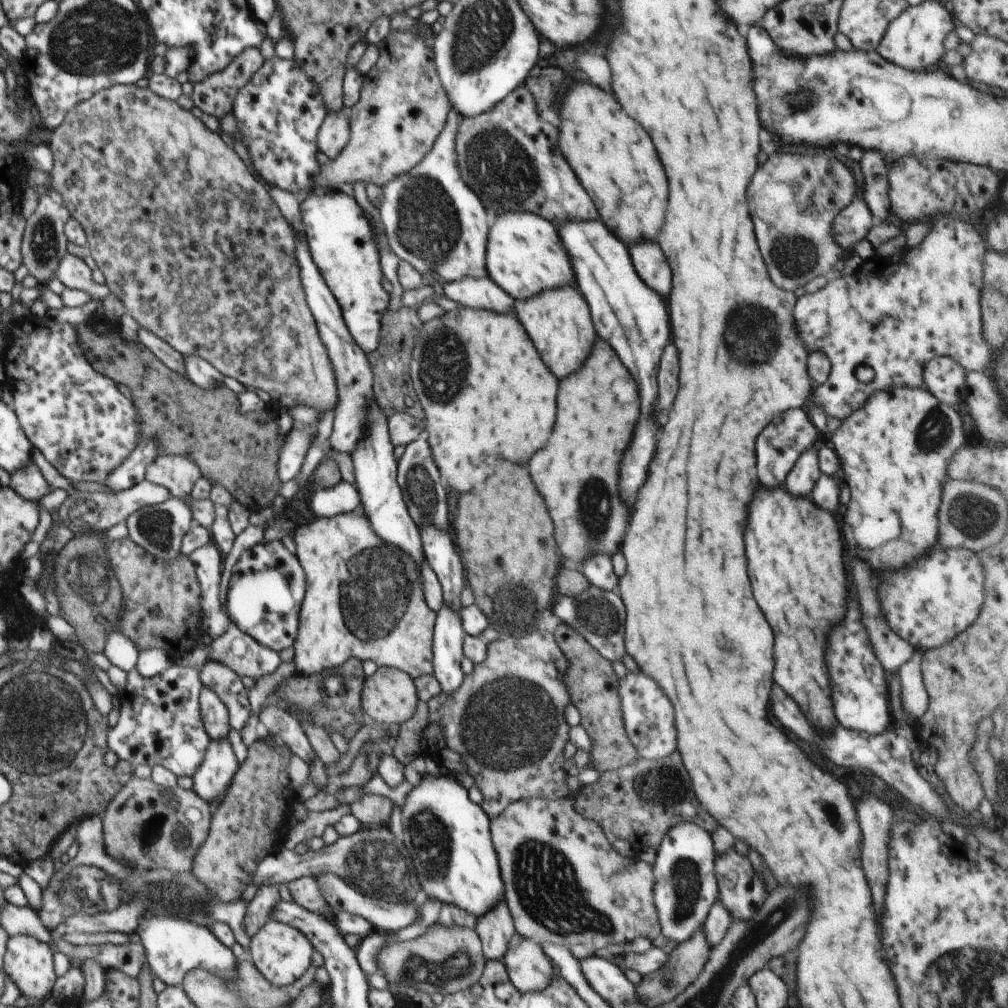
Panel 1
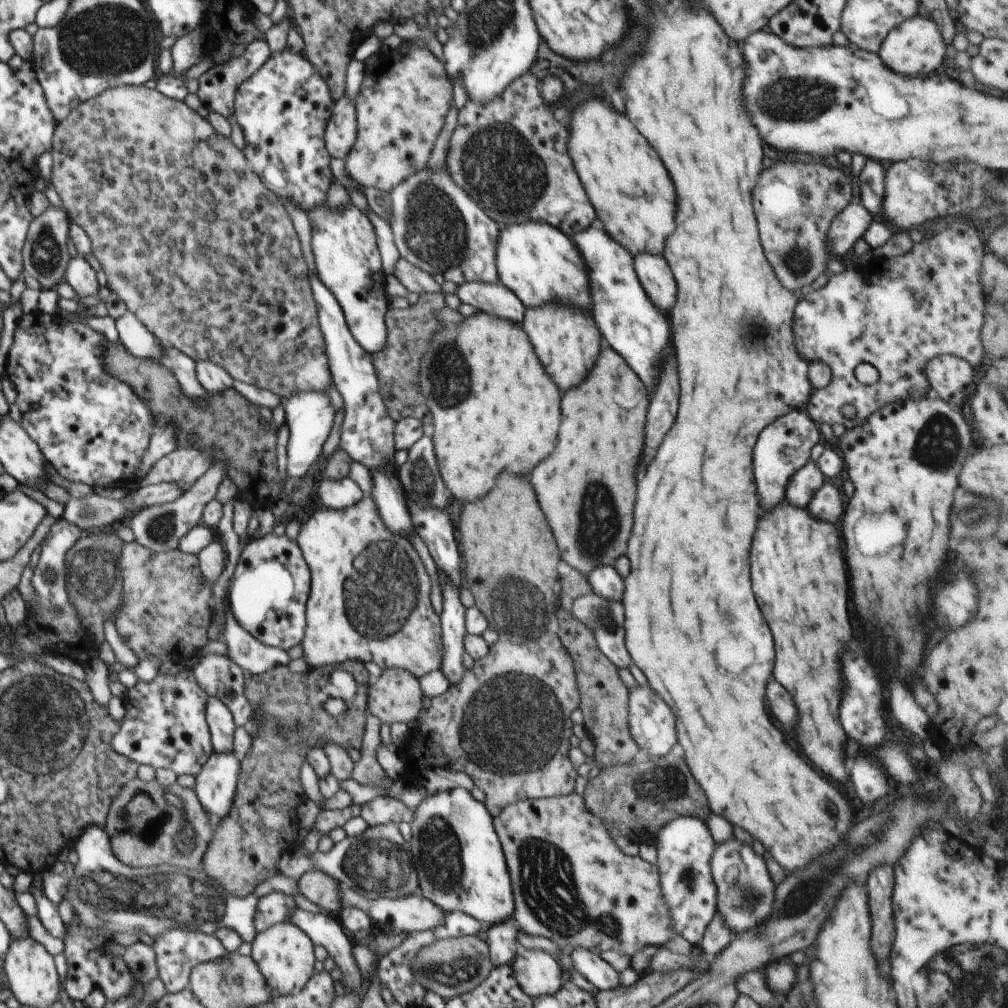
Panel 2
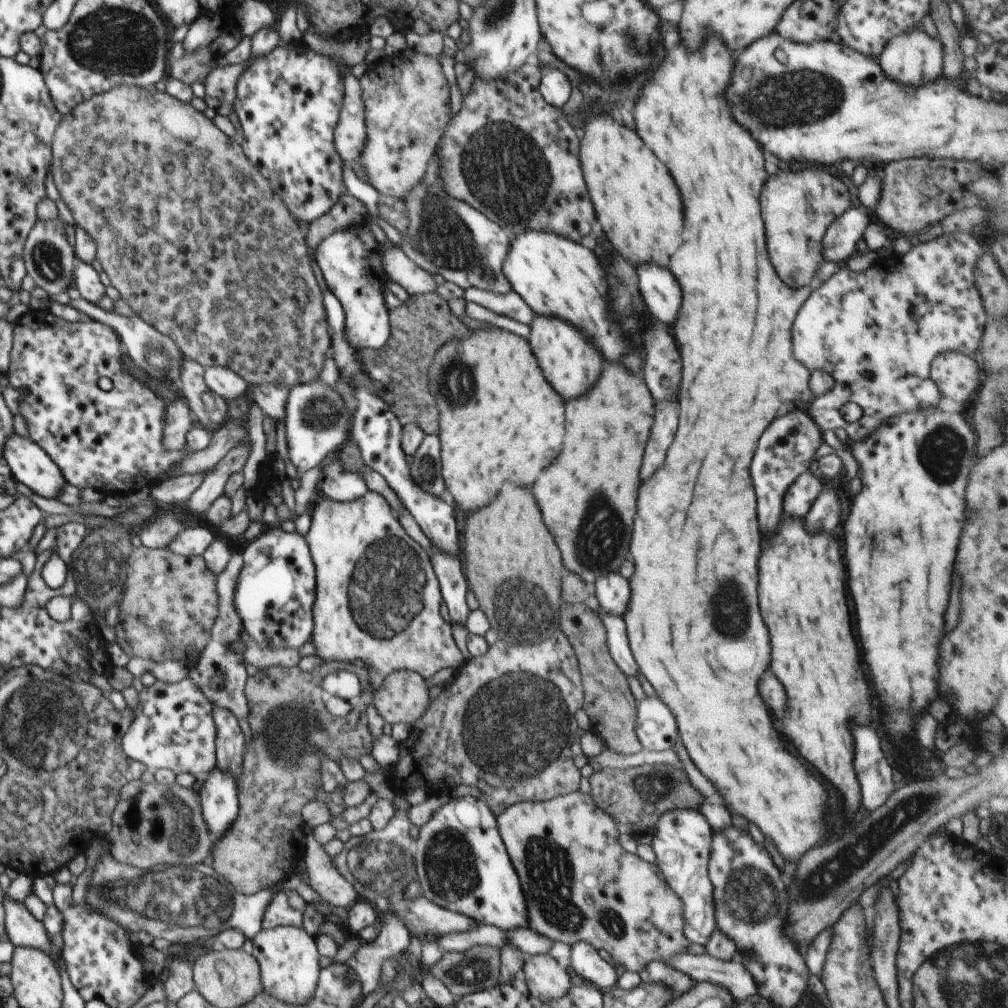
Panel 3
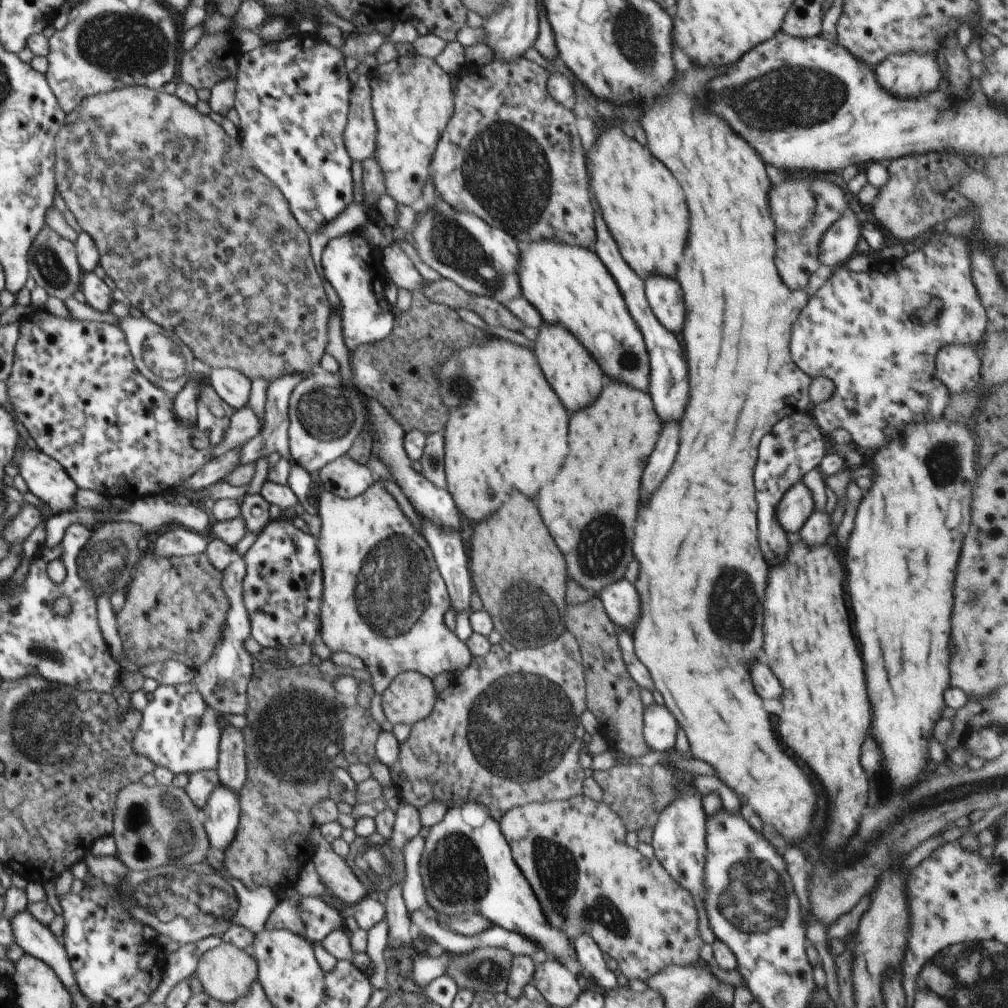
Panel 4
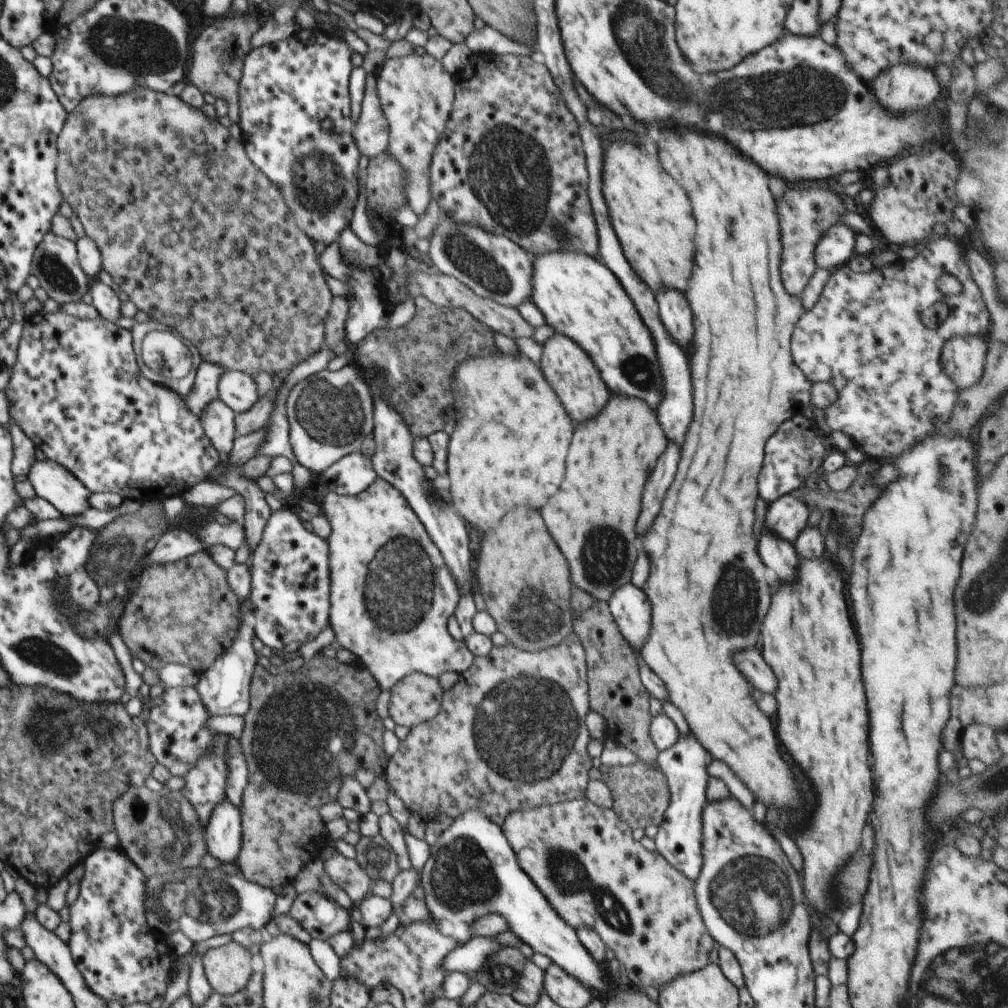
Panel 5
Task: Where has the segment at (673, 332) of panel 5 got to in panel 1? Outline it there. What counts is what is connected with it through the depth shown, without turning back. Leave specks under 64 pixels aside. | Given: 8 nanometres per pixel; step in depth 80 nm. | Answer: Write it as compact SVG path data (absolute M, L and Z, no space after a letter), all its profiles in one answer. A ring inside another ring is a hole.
M658 244L630 246L630 256L636 272L640 274L640 278L644 278L646 286L658 292L662 298L670 296L672 274L660 246Z

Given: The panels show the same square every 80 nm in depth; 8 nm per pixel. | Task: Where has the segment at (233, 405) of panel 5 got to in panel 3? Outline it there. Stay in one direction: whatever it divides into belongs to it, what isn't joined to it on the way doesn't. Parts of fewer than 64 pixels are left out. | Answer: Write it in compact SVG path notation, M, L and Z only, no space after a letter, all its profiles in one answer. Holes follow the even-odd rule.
M220 365L205 368L203 377L208 388L216 396L225 398L226 401L236 401L246 396L246 391L249 390L250 386L246 380L232 369Z

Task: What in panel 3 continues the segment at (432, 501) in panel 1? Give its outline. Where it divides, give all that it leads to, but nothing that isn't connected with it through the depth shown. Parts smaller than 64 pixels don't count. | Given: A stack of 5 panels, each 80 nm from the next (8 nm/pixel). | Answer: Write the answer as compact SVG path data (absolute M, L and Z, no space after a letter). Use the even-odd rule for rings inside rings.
M436 434L425 435L409 464L412 478L429 493L446 495L442 476L441 442Z

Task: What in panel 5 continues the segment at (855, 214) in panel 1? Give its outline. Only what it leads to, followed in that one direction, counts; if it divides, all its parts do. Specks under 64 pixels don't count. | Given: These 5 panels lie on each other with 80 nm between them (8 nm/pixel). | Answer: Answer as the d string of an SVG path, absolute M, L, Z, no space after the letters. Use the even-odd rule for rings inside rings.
M845 220L832 225L816 243L814 260L818 267L833 272L846 265L856 254L855 232L846 225Z

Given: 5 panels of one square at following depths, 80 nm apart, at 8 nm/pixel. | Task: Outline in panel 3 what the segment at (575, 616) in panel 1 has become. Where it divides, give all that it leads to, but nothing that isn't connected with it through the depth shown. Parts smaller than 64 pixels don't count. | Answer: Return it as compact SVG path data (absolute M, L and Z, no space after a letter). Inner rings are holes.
M602 608L595 611L599 614L607 630L607 645L620 670L623 670L627 677L640 675L640 667L629 645L625 620L622 617L615 617L605 613Z

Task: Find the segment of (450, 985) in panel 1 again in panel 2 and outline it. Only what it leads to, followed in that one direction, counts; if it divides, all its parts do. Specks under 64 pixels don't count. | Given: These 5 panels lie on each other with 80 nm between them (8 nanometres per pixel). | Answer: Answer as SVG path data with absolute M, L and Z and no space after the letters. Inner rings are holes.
M475 935L438 940L424 947L413 960L417 981L443 999L460 996L480 986L494 968L488 943Z

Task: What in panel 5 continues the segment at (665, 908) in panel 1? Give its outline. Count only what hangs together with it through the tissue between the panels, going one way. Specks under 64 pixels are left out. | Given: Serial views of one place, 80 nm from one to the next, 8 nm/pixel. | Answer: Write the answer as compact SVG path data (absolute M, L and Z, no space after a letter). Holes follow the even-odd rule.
M692 732L682 735L674 746L660 751L657 762L654 764L666 777L670 792L671 802L663 816L663 823L659 826L655 836L658 851L672 866L675 866L685 877L690 880L698 878L703 865L702 856L702 813L707 801L706 782L708 782L708 766L712 762L710 752L700 746Z

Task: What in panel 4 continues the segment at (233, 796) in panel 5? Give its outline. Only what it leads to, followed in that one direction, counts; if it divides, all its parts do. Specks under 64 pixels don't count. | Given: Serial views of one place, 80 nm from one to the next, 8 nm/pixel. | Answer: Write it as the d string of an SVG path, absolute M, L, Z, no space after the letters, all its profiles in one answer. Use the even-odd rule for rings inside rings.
M218 716L221 727L219 742L219 761L216 772L221 784L234 794L244 786L247 779L247 758L245 755L245 738L241 728L232 727L225 716Z

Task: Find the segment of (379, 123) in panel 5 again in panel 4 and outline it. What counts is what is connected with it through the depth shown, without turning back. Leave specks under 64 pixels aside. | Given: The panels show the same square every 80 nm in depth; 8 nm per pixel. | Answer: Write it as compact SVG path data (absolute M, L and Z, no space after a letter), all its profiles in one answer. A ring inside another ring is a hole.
M369 74L360 75L349 96L349 113L344 131L347 151L352 160L362 162L374 157L377 149L377 124L372 114L373 90Z

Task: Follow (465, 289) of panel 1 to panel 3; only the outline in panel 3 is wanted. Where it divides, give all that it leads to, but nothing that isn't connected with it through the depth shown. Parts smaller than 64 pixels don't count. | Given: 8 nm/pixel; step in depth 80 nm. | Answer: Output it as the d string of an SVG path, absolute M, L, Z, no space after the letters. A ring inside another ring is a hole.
M476 287L467 288L464 291L463 298L466 302L476 302L496 314L508 316L512 320L517 320L530 326L531 322L537 317L537 314L531 310L530 306L524 302L524 299L514 290L508 294L494 294L490 291L483 291Z

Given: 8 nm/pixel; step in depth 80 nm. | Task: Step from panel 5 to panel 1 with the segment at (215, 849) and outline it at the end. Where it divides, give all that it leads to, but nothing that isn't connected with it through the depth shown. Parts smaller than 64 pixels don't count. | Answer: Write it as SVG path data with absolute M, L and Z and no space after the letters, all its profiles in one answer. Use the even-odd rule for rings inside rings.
M229 740L210 741L202 764L193 774L193 791L207 803L225 797L239 768Z

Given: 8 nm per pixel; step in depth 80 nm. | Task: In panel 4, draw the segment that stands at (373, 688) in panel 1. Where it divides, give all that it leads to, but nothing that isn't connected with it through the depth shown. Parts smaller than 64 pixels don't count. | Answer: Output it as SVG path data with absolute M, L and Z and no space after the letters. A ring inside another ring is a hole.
M400 673L382 693L382 706L394 725L412 726L428 718L437 701L432 679L417 673Z

